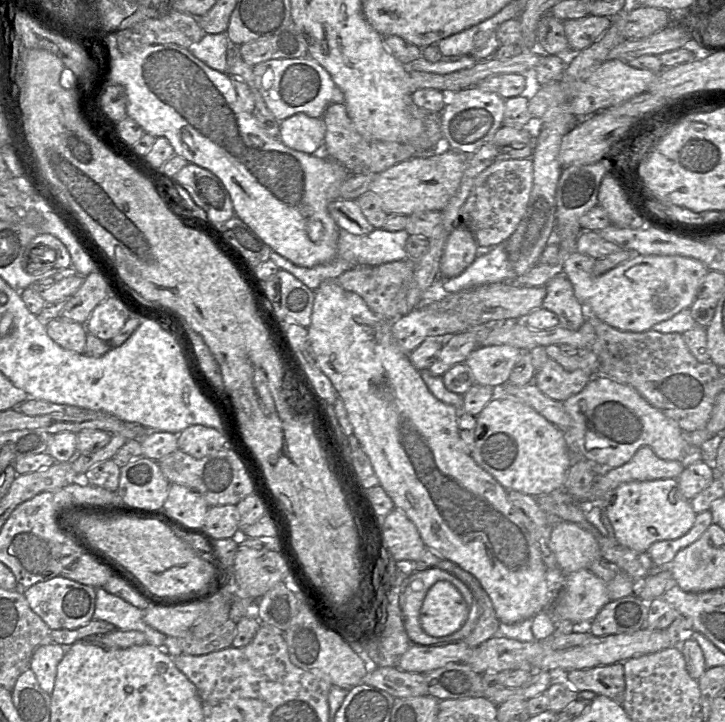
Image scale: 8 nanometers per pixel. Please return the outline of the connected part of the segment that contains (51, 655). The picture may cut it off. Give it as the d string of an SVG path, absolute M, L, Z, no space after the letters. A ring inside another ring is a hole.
M57 643L43 644L31 657L29 669L34 672L40 687L49 695L54 689L57 666L70 646Z

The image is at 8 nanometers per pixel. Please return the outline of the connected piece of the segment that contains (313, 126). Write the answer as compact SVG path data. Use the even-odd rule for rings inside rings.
M297 113L279 124L279 139L287 147L306 154L319 154L326 126L322 118Z

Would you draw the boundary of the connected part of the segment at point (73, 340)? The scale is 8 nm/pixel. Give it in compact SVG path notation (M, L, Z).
M57 317L46 326L48 336L66 350L84 353L87 331L84 324Z

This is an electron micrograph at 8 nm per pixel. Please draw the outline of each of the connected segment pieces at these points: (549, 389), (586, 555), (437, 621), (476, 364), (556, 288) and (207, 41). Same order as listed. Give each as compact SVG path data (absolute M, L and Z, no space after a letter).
M548 357L533 382L549 398L564 402L581 392L592 378L591 372L583 369L567 371L557 361Z
M560 521L554 525L550 538L558 567L565 573L589 569L594 560L601 557L596 538L579 525Z
M438 581L428 590L420 623L432 637L444 637L459 630L468 617L468 606L460 591L448 581Z
M487 345L473 350L465 363L472 371L475 384L501 388L508 383L510 374L523 351L510 345Z
M560 274L546 284L546 296L542 307L555 313L559 325L569 330L578 330L587 318L586 308L577 300L569 279Z
M226 33L206 34L188 50L200 61L218 72L227 72L227 52L229 39Z

